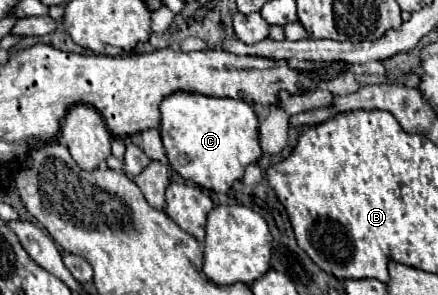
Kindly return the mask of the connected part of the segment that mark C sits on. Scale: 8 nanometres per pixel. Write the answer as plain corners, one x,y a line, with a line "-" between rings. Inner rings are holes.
176,91
164,97
164,101
160,103
160,115
162,115
160,135
172,169
186,181
192,181
204,189
226,193
234,181
242,179
244,167
256,163
262,155
262,149
258,145
258,119
252,107
242,99
226,99
226,97
212,97
212,95
190,93
190,91

